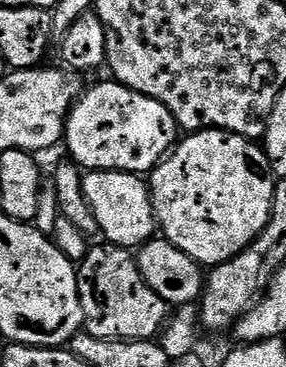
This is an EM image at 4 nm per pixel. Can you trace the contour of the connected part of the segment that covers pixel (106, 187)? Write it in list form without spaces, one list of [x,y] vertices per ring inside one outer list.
[[[91,170],[83,177],[83,192],[91,212],[95,212],[97,228],[108,245],[122,246],[130,252],[145,245],[158,233],[153,198],[149,195],[148,181],[140,174],[124,174],[118,170]]]

